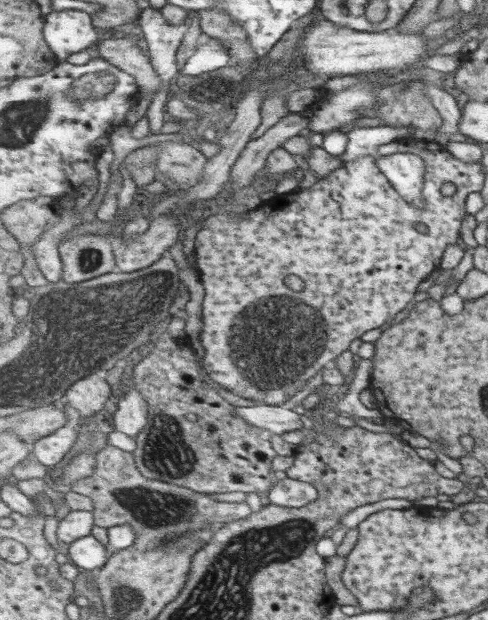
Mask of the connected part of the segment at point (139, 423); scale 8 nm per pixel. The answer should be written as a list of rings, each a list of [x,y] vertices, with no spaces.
[[[134,388],[118,401],[118,405],[119,409],[114,419],[115,425],[119,431],[135,439],[150,422],[148,399],[139,389]]]

